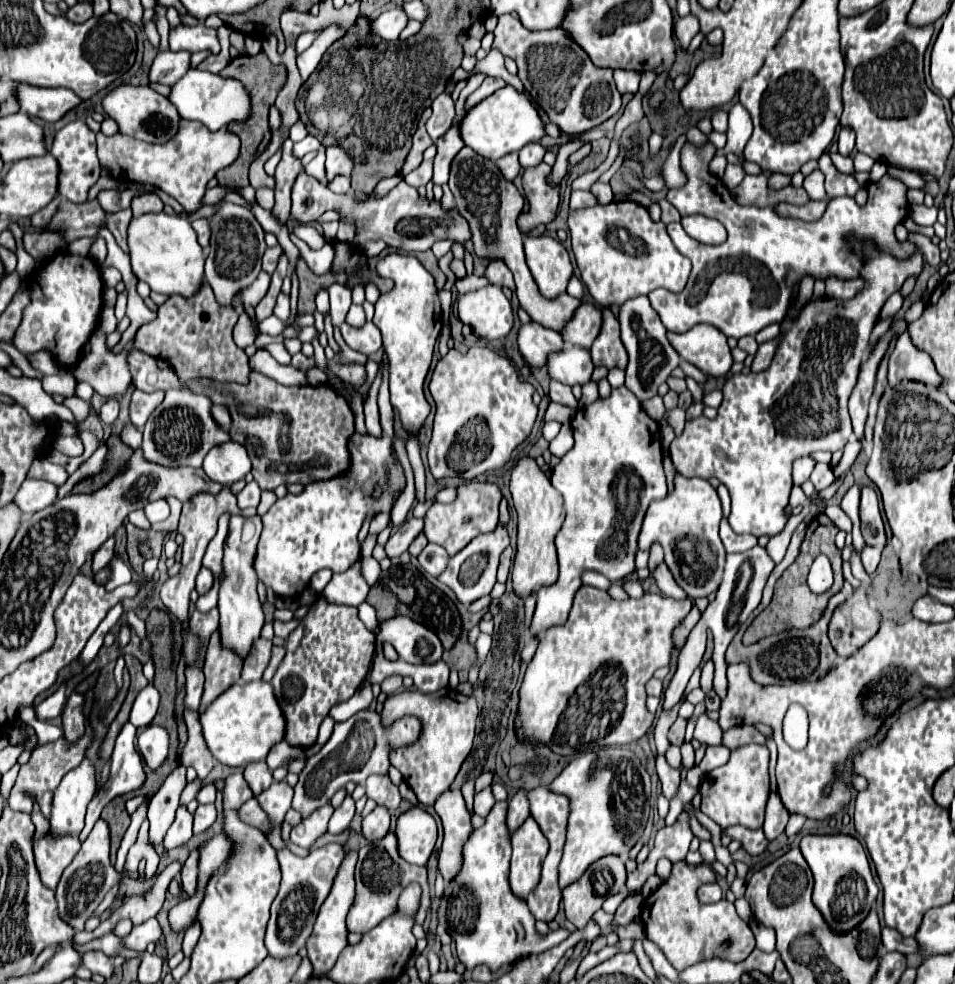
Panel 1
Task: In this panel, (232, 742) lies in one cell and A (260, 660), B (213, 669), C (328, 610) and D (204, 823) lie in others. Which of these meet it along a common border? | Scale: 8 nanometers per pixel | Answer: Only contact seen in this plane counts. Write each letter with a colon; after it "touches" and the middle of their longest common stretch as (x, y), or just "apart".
A: touches (251, 680)
B: touches (219, 695)
C: touches (281, 708)
D: apart

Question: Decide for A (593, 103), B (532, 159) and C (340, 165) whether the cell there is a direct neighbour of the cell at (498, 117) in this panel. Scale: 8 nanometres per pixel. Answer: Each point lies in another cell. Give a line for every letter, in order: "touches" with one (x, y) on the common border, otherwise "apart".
A: touches (530, 98)
B: touches (527, 145)
C: apart

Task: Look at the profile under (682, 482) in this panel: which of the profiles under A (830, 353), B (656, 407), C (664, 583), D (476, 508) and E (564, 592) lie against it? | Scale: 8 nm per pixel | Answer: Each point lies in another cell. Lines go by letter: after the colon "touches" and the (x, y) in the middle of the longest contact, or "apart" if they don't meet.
A: touches (691, 477)
B: apart
C: touches (675, 580)
D: apart
E: touches (645, 514)

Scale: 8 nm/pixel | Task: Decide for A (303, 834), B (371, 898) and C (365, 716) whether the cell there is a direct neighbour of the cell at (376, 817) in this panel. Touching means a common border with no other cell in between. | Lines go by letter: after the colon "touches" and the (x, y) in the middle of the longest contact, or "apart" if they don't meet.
A: apart
B: touches (381, 838)
C: apart

